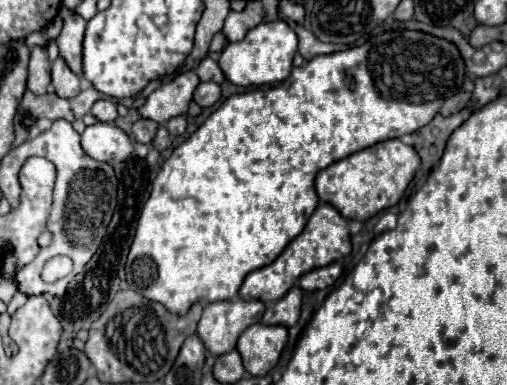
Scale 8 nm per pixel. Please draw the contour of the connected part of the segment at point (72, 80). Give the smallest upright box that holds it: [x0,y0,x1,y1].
[52,56,80,96]

